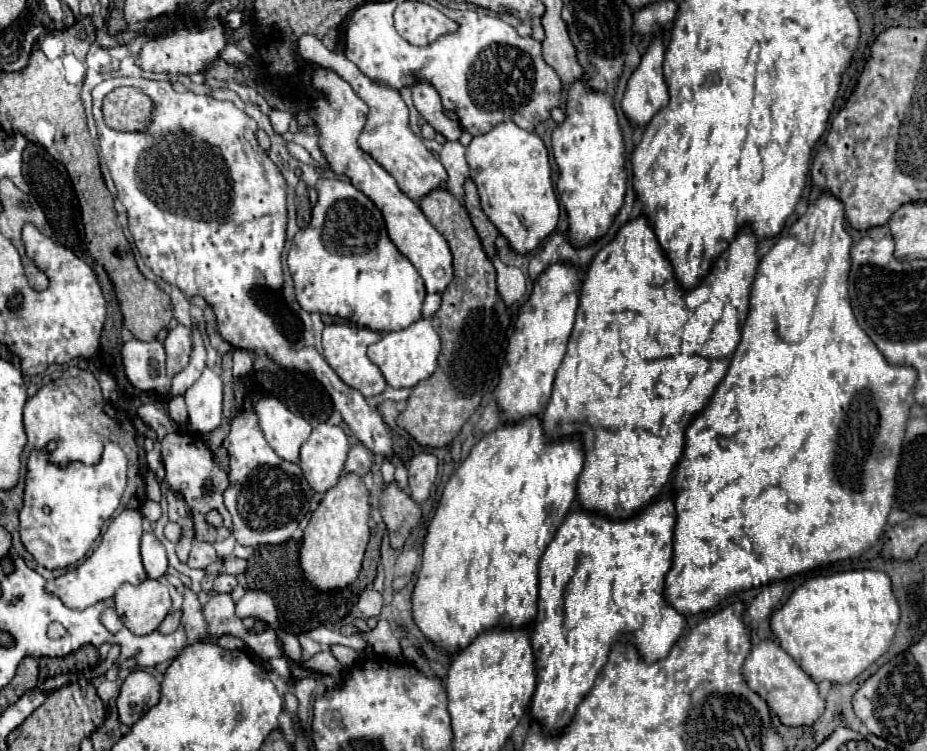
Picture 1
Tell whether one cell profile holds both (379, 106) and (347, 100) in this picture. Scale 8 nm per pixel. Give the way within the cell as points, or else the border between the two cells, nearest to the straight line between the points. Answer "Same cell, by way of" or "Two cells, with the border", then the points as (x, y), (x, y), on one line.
Two cells, with the border (338, 75), (352, 86), (354, 93), (369, 107), (367, 123), (362, 131)

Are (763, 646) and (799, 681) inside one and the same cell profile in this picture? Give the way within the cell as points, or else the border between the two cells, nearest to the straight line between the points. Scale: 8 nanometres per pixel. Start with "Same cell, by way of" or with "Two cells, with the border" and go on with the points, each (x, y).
Same cell, by way of (781, 655)

